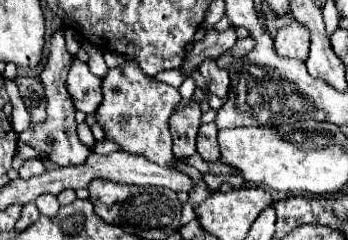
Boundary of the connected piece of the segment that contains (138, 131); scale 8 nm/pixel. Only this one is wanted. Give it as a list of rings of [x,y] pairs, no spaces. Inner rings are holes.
[[[123,62],[117,68],[111,68],[103,78],[103,100],[97,110],[97,122],[101,124],[105,138],[119,144],[123,152],[145,156],[147,160],[169,166],[177,162],[173,158],[172,136],[168,121],[181,101],[177,88],[167,86],[155,78],[149,78],[141,72],[137,62]]]

